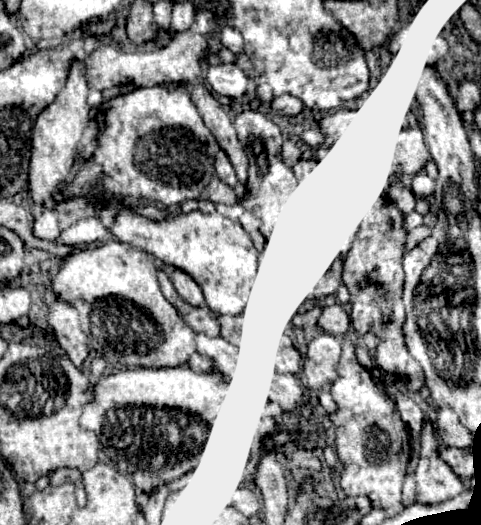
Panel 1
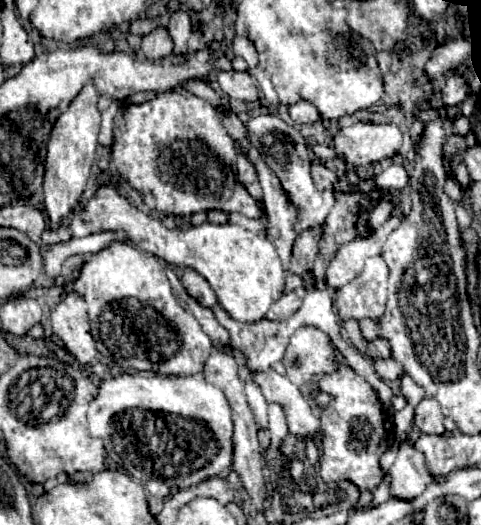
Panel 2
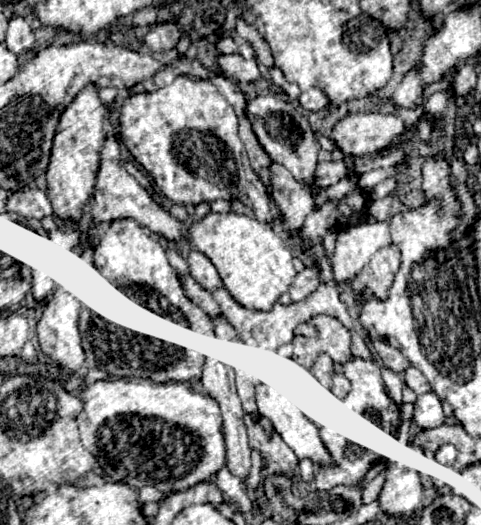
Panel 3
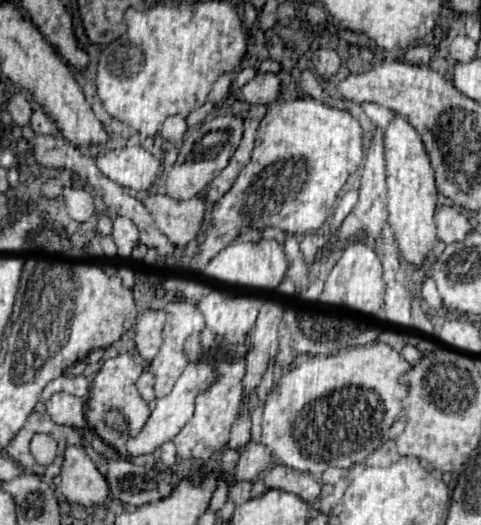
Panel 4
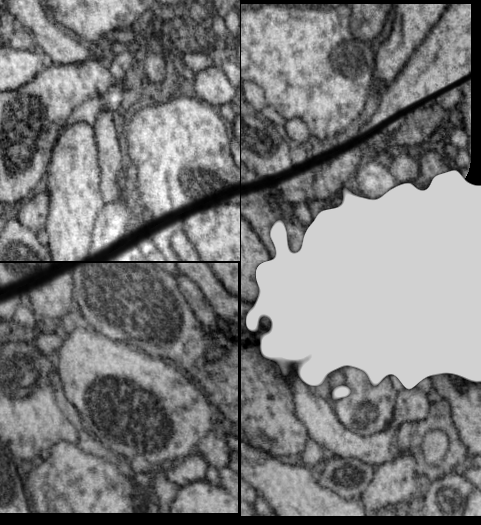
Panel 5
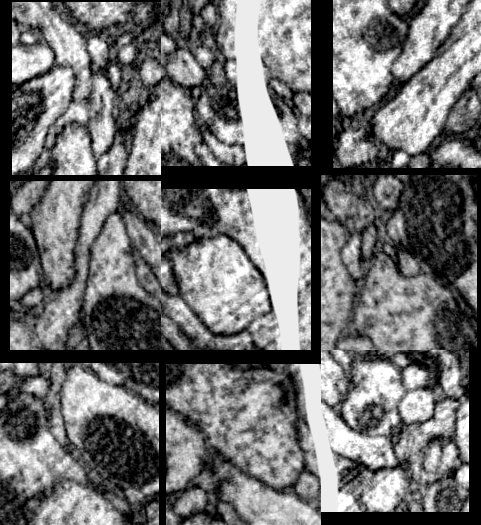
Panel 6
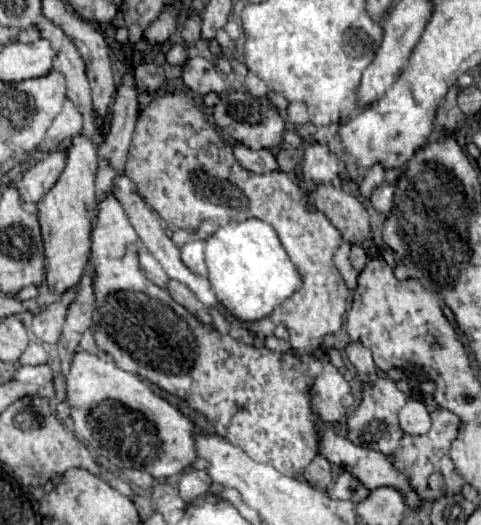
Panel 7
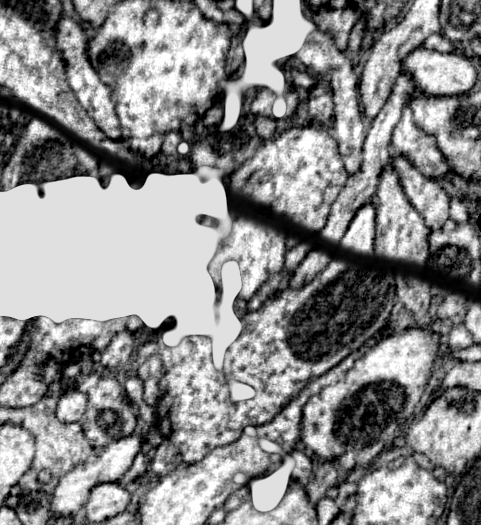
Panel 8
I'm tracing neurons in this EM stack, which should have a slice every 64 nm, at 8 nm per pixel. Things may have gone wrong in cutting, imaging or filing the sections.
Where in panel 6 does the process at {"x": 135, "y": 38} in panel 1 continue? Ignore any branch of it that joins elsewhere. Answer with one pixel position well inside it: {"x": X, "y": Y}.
{"x": 151, "y": 74}

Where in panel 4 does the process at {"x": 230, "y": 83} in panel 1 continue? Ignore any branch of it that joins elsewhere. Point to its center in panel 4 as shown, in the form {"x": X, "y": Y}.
{"x": 263, "y": 88}

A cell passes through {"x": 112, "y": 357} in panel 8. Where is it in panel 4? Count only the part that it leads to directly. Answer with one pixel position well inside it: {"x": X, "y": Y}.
{"x": 147, "y": 330}

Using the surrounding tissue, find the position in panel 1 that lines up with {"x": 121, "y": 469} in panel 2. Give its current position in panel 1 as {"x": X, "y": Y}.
{"x": 108, "y": 462}

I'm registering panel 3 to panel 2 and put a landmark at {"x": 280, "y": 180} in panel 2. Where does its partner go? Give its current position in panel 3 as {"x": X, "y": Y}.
{"x": 285, "y": 172}

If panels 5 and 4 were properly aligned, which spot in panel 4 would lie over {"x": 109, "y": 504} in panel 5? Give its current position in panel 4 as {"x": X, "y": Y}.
{"x": 365, "y": 515}

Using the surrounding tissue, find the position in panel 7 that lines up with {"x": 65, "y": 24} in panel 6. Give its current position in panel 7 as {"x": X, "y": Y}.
{"x": 58, "y": 23}

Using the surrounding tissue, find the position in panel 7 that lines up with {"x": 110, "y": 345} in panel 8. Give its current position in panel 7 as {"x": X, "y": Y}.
{"x": 376, "y": 359}

